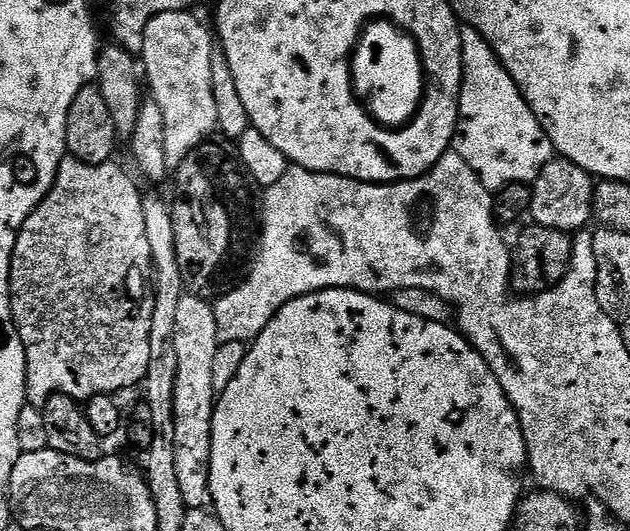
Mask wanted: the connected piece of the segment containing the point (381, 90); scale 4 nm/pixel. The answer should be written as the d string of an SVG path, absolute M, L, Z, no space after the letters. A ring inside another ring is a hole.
M367 26L361 27L361 41L353 47L353 59L347 61L347 77L349 91L363 91L371 101L375 113L385 119L386 123L393 121L403 123L407 120L405 113L405 73L401 64L407 59L413 59L413 47L407 35L395 31L395 27L386 28Z

